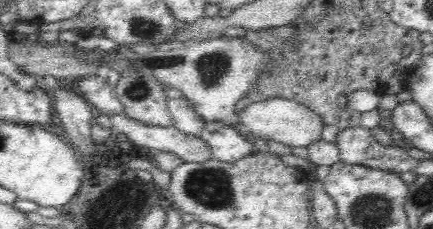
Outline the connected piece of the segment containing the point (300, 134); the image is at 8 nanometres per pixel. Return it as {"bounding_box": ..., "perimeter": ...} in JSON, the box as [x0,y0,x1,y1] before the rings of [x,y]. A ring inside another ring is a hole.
{"bounding_box":[235,98,324,148],"perimeter":[[[267,98],[247,104],[241,111],[235,112],[235,125],[250,130],[251,140],[255,145],[264,146],[265,141],[278,142],[291,148],[304,148],[318,140],[324,126],[321,118],[310,109],[295,100],[284,98]]]}

